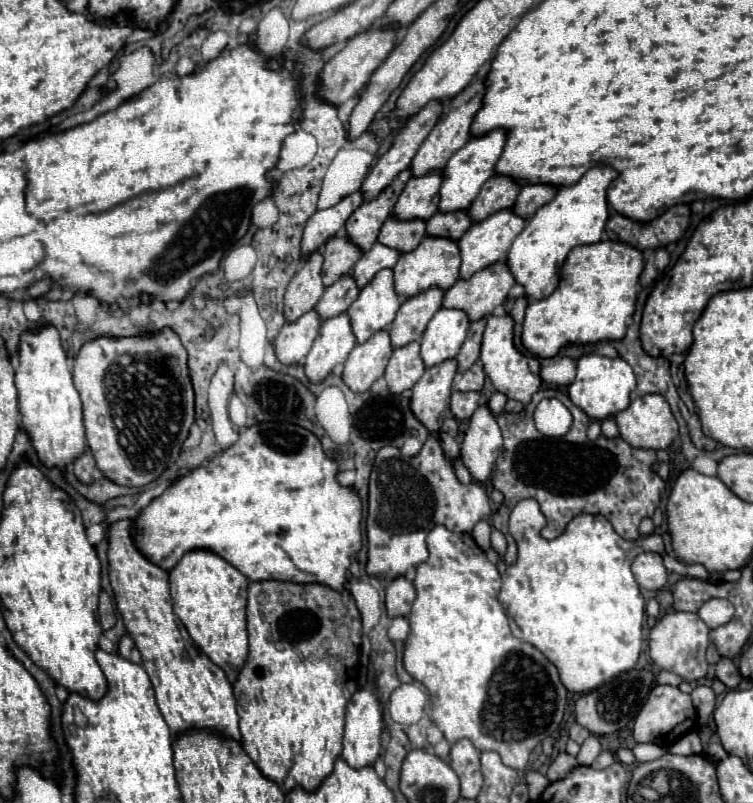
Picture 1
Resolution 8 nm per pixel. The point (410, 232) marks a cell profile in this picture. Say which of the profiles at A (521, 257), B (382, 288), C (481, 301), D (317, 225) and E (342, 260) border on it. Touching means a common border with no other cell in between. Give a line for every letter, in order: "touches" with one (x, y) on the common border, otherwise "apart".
A: apart
B: apart
C: apart
D: apart
E: apart

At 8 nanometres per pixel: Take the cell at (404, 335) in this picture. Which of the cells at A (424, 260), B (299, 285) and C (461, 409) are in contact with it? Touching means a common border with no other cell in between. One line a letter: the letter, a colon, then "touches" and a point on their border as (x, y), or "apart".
A: touches (423, 291)
B: apart
C: apart

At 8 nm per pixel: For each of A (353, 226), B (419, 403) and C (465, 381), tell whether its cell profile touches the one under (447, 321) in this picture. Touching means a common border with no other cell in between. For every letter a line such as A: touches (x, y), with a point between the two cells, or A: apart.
A: apart
B: touches (440, 363)
C: apart

